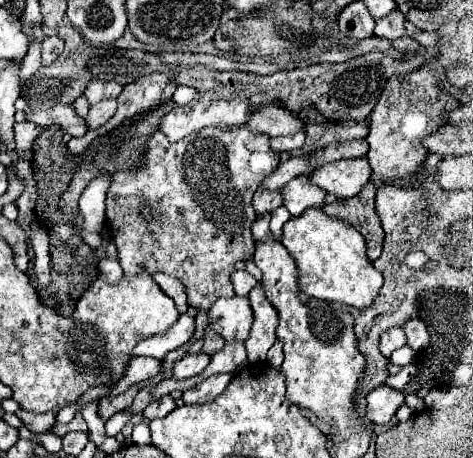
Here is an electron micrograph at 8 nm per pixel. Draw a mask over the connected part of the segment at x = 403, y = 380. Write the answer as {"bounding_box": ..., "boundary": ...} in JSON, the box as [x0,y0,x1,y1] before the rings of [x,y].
{"bounding_box":[385,367,411,389],"boundary":[[[403,367],[397,375],[391,375],[385,383],[391,383],[395,389],[403,389],[403,387],[409,383],[409,379],[411,379],[411,377],[409,377],[409,371]]]}

